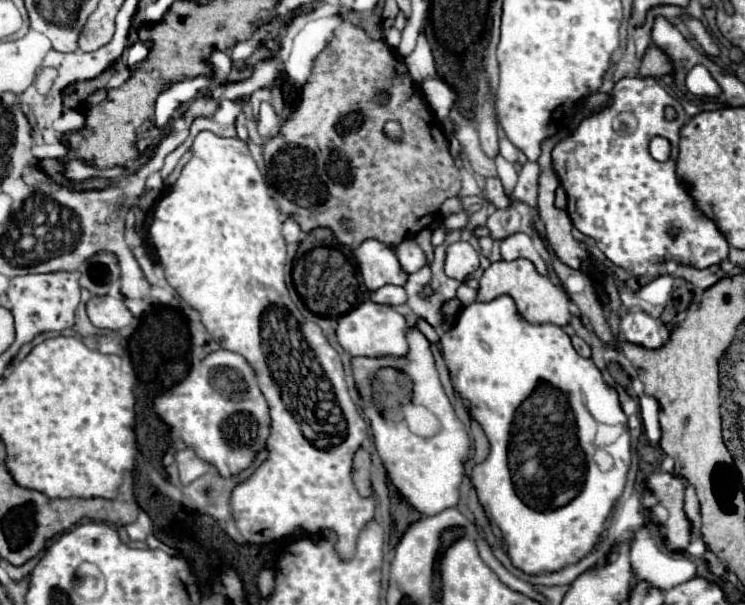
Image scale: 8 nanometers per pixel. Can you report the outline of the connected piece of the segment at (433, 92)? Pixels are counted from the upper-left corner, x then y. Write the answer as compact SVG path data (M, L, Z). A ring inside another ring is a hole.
M433 76L420 82L420 90L422 90L428 106L436 114L436 118L444 120L454 104L454 92L448 88L448 84L440 77Z

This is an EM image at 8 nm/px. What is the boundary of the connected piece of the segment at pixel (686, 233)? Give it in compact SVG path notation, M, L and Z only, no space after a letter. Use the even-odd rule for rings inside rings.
M622 78L614 82L610 102L596 114L584 118L578 128L562 138L552 150L552 168L568 196L568 216L572 224L590 236L604 256L614 264L626 268L632 266L634 276L644 276L648 264L674 260L676 264L688 264L694 268L708 268L720 264L728 256L728 242L710 220L696 208L696 200L690 196L686 184L676 176L678 134L680 126L688 120L684 108L674 100L654 78ZM666 106L676 108L678 118L668 122L664 118ZM654 136L664 136L672 144L672 156L666 162L658 162L648 152L648 142Z

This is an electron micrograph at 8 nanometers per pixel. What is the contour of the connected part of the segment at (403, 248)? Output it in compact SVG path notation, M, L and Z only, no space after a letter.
M404 240L396 246L396 256L400 260L400 266L406 274L418 272L426 264L426 256L422 248L416 244L416 240Z

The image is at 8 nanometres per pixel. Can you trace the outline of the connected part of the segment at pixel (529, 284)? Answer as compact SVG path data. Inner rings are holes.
M518 258L514 262L494 262L480 278L480 290L478 290L478 300L488 302L488 298L498 298L502 294L510 294L516 300L516 306L520 314L534 324L542 322L552 322L558 326L566 326L572 320L570 312L570 298L560 286L556 286L548 276L542 276L536 272L534 264L526 258Z

